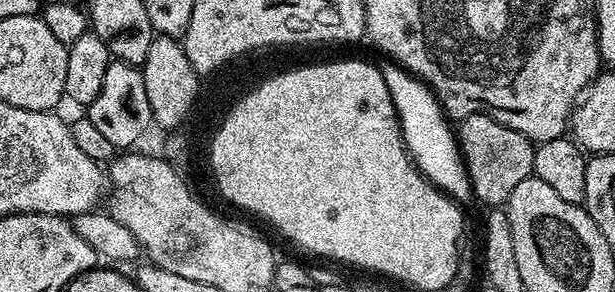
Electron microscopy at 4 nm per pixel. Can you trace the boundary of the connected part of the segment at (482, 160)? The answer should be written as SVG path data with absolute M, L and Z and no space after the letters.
M467 115L460 118L458 125L455 134L466 173L470 176L472 196L481 200L485 207L504 206L511 191L515 191L523 179L533 176L534 142L528 141L519 131L491 119L491 115Z

